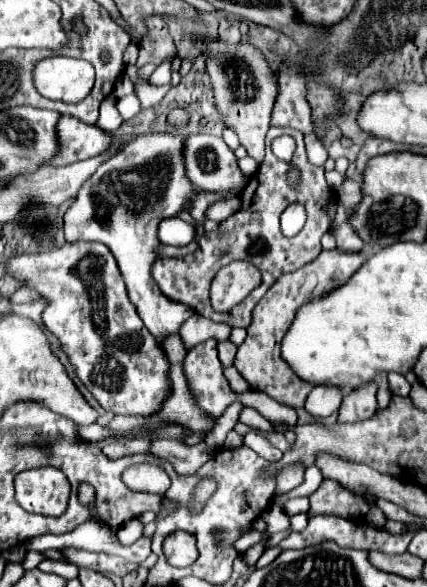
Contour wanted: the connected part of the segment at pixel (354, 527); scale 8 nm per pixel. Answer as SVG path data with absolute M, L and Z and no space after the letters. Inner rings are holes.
M321 514L321 516L315 516L315 518L309 518L309 524L303 532L291 532L281 544L273 546L273 548L265 548L265 552L261 554L259 562L255 564L255 568L263 568L267 566L269 562L273 562L281 550L285 548L305 548L305 546L313 546L313 544L321 544L325 540L333 540L337 542L339 546L345 546L345 548L365 548L365 550L377 550L377 552L383 552L383 554L403 554L411 542L411 534L401 534L401 536L393 536L389 532L385 532L383 528L371 528L367 526L363 520L347 520L347 518L341 518L341 516L327 516L327 514Z

